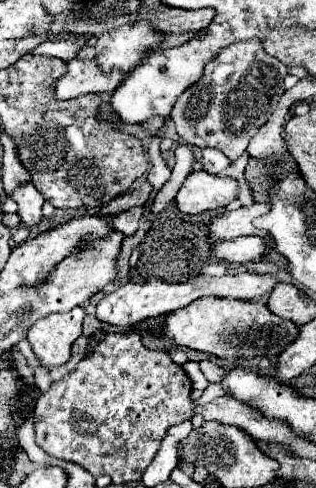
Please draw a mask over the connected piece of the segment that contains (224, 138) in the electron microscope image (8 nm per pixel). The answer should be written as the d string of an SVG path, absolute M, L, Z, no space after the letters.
M260 39L236 41L220 51L204 67L204 75L196 81L172 109L172 121L178 135L196 147L220 149L226 157L238 159L256 131L266 123L284 93L284 77L288 67L268 55Z

